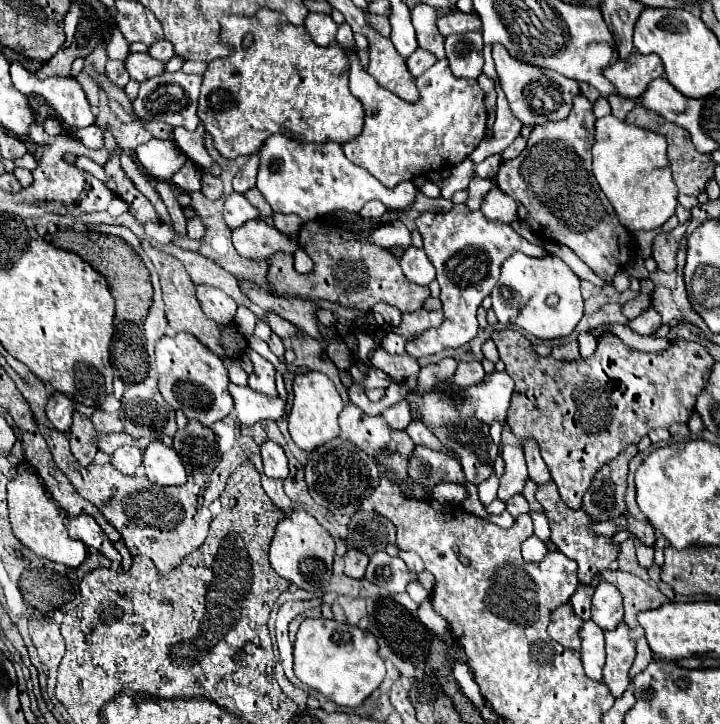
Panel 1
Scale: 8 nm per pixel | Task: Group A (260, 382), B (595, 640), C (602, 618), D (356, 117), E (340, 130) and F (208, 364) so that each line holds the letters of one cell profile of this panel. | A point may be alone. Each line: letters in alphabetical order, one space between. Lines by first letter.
A
B
C
D E
F

